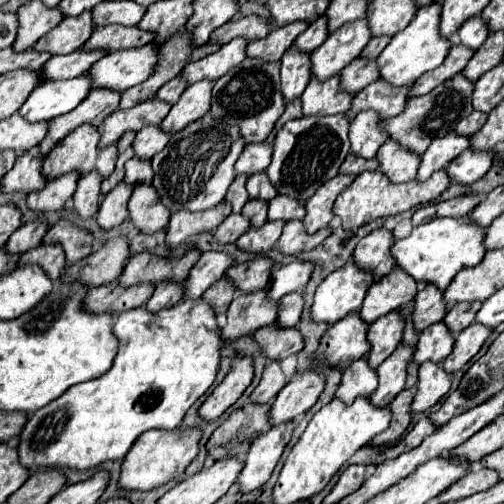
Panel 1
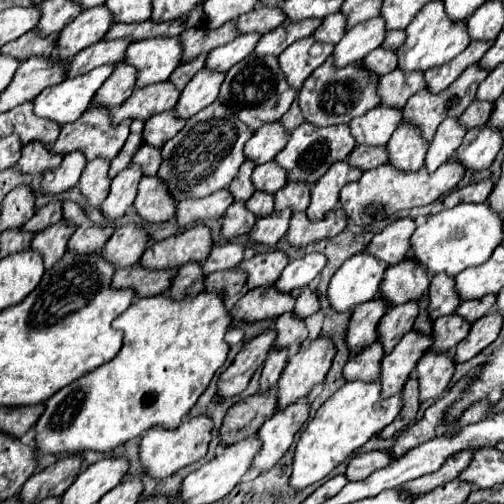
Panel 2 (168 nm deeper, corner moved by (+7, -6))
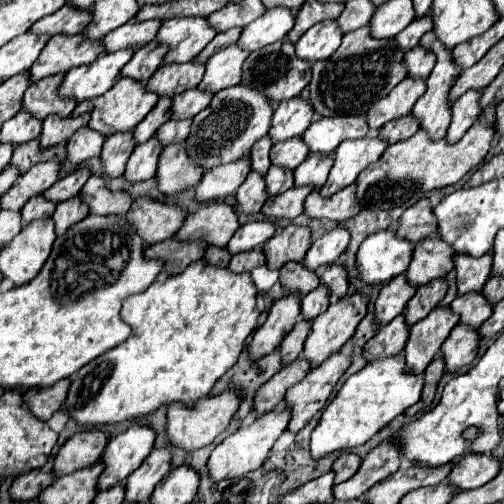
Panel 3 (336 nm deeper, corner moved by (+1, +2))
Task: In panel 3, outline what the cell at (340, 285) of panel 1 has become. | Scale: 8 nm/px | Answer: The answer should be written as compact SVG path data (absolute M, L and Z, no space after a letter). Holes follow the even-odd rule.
M383 230L371 234L361 244L355 260L361 282L369 286L387 284L407 270L407 264L411 262L411 252L413 244L399 240L395 232Z

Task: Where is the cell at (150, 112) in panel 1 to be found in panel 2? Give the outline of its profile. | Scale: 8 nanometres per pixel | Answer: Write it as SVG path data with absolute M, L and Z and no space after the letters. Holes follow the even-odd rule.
M169 80L151 84L145 88L137 88L129 100L125 100L121 106L113 108L113 122L119 124L127 118L139 118L149 120L151 116L175 108L177 100L181 96L181 90L177 90Z

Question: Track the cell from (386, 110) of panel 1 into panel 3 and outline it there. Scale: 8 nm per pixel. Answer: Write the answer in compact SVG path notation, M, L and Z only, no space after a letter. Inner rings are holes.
M415 46L411 48L405 58L403 64L407 68L407 76L413 80L427 80L433 66L435 66L435 54L423 46Z

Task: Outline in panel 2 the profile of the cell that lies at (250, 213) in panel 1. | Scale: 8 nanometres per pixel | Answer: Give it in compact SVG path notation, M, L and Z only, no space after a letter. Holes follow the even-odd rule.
M257 190L257 192L247 200L247 208L249 208L255 216L269 216L269 212L273 212L273 194Z

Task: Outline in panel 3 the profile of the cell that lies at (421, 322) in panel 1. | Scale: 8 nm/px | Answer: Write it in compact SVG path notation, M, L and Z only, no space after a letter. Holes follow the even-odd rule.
M491 252L481 258L469 258L469 256L455 256L455 274L457 274L457 294L467 292L481 292L491 268Z

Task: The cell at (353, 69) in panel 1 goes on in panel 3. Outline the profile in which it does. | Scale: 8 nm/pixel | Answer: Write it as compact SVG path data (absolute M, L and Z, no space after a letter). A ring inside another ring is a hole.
M429 14L423 20L413 20L403 32L399 32L395 36L395 42L397 42L399 50L401 52L407 52L413 46L417 46L419 36L423 36L423 32L427 32L427 30L431 30L431 16Z

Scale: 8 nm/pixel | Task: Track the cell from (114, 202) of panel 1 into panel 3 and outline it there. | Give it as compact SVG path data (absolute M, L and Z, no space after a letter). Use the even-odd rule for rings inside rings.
M155 136L151 140L147 140L147 144L139 144L135 146L129 162L127 162L127 170L123 174L123 178L131 184L135 182L145 182L149 178L155 176L155 168L157 168L157 160L161 154L161 144L155 140Z

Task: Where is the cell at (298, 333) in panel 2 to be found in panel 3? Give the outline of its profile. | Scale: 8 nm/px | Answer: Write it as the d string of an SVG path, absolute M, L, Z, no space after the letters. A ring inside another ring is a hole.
M315 288L311 290L307 296L301 298L301 316L305 320L315 320L321 312L325 312L329 306L329 296L327 296L327 290L325 288Z

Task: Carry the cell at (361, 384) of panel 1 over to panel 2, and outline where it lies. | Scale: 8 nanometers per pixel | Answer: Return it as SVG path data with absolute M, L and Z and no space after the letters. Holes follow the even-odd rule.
M377 340L369 348L361 350L343 368L345 380L379 380L383 360L383 344Z

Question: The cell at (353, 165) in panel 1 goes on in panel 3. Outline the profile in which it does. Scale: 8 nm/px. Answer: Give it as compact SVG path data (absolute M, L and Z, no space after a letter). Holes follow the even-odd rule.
M409 114L409 116L403 116L403 120L393 120L385 124L379 130L379 138L385 140L387 144L397 144L401 140L411 138L417 130L419 130L419 124L415 124L415 120L411 120L411 114Z

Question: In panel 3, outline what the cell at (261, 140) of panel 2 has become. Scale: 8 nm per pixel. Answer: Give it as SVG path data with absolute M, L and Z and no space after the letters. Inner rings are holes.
M291 98L279 104L273 112L271 118L271 128L269 128L269 138L273 144L291 140L295 136L301 136L307 126L311 124L315 110L311 108L311 102L305 102L301 98Z

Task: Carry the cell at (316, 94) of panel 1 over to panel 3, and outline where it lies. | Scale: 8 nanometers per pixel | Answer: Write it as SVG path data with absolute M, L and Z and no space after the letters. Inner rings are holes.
M369 26L345 34L341 46L335 50L335 54L331 58L313 64L313 80L309 84L309 90L311 90L311 104L315 108L315 114L319 114L319 116L359 116L359 114L365 114L379 98L385 98L405 78L405 68L403 68L401 60L403 60L403 52L399 52L399 48L395 48L395 40L371 38Z

